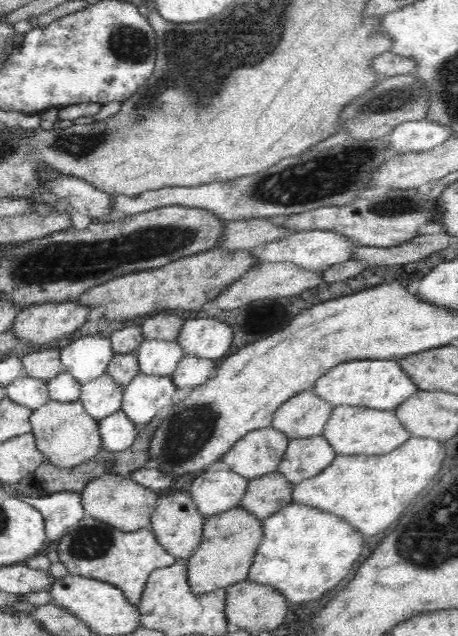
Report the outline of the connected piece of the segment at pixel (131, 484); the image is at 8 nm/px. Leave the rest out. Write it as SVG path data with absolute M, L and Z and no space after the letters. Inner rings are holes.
M103 474L90 481L80 492L84 513L99 521L111 524L123 531L135 531L148 527L150 515L158 504L158 492L141 485L133 478L115 474Z

